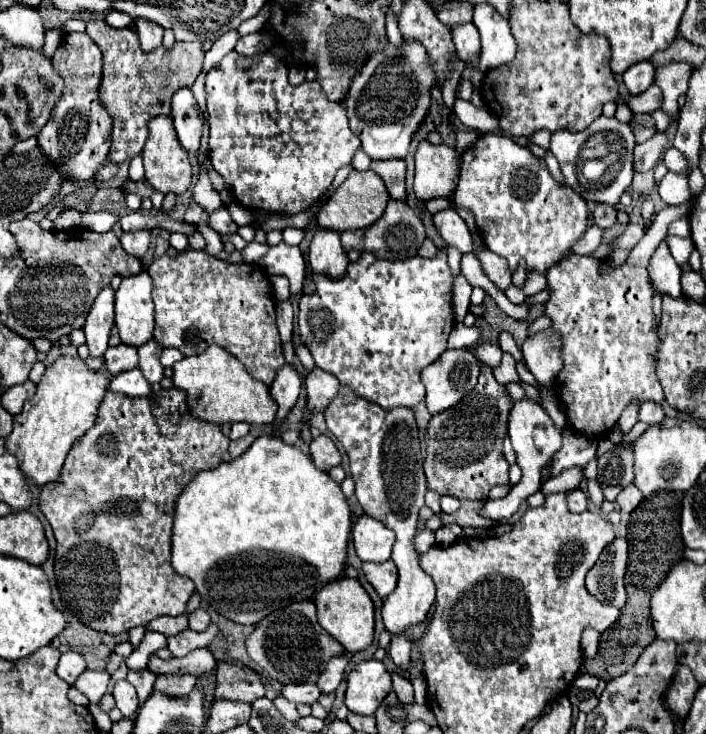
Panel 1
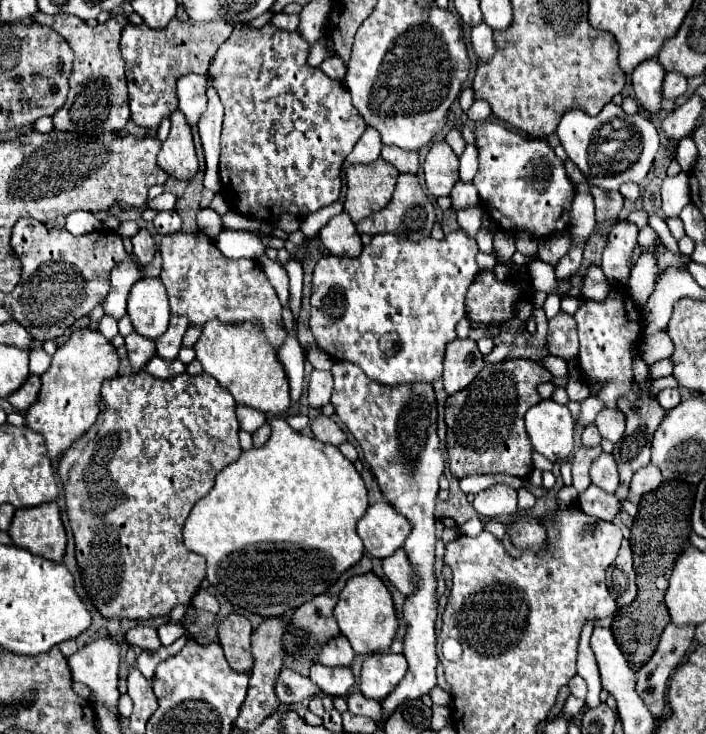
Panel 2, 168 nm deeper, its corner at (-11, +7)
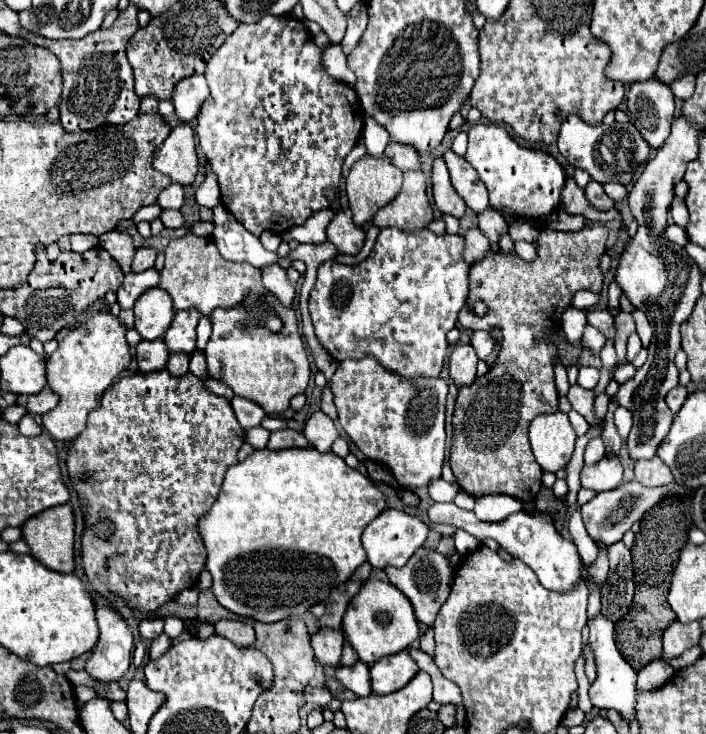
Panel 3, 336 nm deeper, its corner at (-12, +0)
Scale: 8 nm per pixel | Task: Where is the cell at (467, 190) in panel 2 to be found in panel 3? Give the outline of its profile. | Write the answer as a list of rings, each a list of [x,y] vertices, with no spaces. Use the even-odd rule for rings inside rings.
[[[446,150],[444,160],[450,170],[452,186],[466,202],[466,206],[474,212],[484,212],[488,208],[488,192],[484,182],[480,182],[476,170],[466,162],[464,156],[458,156],[454,150]]]

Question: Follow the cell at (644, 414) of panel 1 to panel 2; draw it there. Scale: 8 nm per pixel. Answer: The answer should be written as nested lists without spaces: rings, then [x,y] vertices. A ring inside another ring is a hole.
[[[663,389],[659,391],[659,403],[665,411],[671,411],[673,407],[677,407],[681,403],[681,395],[679,389]]]

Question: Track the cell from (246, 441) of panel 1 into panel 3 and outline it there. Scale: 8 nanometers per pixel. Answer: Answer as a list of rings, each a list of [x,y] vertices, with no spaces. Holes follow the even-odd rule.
[[[278,430],[270,434],[268,440],[268,450],[284,450],[284,448],[308,448],[308,440],[304,438],[302,432],[296,430]]]

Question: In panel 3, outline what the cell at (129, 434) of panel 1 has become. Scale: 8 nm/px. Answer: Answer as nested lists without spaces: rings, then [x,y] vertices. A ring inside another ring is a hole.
[[[166,370],[152,372],[152,374],[134,374],[134,376],[120,378],[116,384],[112,384],[104,392],[100,408],[88,416],[86,430],[80,434],[80,438],[76,438],[72,442],[72,448],[68,448],[68,458],[66,458],[66,470],[70,476],[70,484],[78,494],[80,508],[84,514],[82,564],[84,564],[86,576],[94,588],[96,598],[122,598],[128,606],[150,614],[150,612],[158,610],[160,606],[164,606],[166,602],[174,600],[176,594],[196,586],[200,572],[206,568],[206,550],[204,550],[202,538],[198,534],[196,522],[218,500],[226,468],[238,462],[238,450],[240,450],[242,442],[244,442],[244,430],[240,428],[230,402],[222,396],[210,394],[202,386],[202,380],[198,376],[194,376],[192,372],[184,374],[184,378],[172,378]]]

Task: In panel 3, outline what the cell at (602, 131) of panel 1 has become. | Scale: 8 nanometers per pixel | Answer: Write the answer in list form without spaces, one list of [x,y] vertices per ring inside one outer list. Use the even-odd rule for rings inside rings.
[[[570,114],[560,128],[558,136],[558,150],[560,154],[574,166],[592,176],[592,180],[606,184],[606,182],[618,182],[618,184],[630,184],[634,178],[634,172],[648,160],[650,146],[642,138],[642,134],[636,130],[632,122],[612,126],[598,124],[590,126],[584,120],[580,120],[576,114]]]

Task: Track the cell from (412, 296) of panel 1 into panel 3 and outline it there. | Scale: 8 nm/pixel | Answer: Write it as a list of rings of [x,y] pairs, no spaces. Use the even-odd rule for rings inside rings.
[[[384,228],[364,262],[348,266],[328,260],[320,264],[318,280],[310,292],[310,314],[318,342],[338,362],[374,356],[384,370],[402,380],[438,378],[450,348],[446,334],[456,326],[458,312],[468,296],[470,264],[462,254],[464,238],[460,234],[436,236],[428,228],[420,234],[408,234],[396,228]]]

